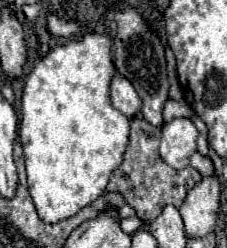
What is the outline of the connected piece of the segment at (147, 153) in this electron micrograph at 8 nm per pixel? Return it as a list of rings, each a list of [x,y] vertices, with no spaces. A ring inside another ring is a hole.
[[[133,117],[129,145],[123,155],[123,163],[113,171],[107,191],[121,193],[125,197],[125,201],[137,211],[137,215],[145,223],[151,223],[151,219],[155,219],[155,215],[159,215],[159,211],[165,205],[181,207],[187,193],[195,185],[199,185],[201,179],[203,179],[201,173],[191,165],[185,169],[179,169],[179,171],[173,167],[167,167],[167,163],[163,163],[163,159],[159,157],[159,129],[151,127],[141,117]]]

